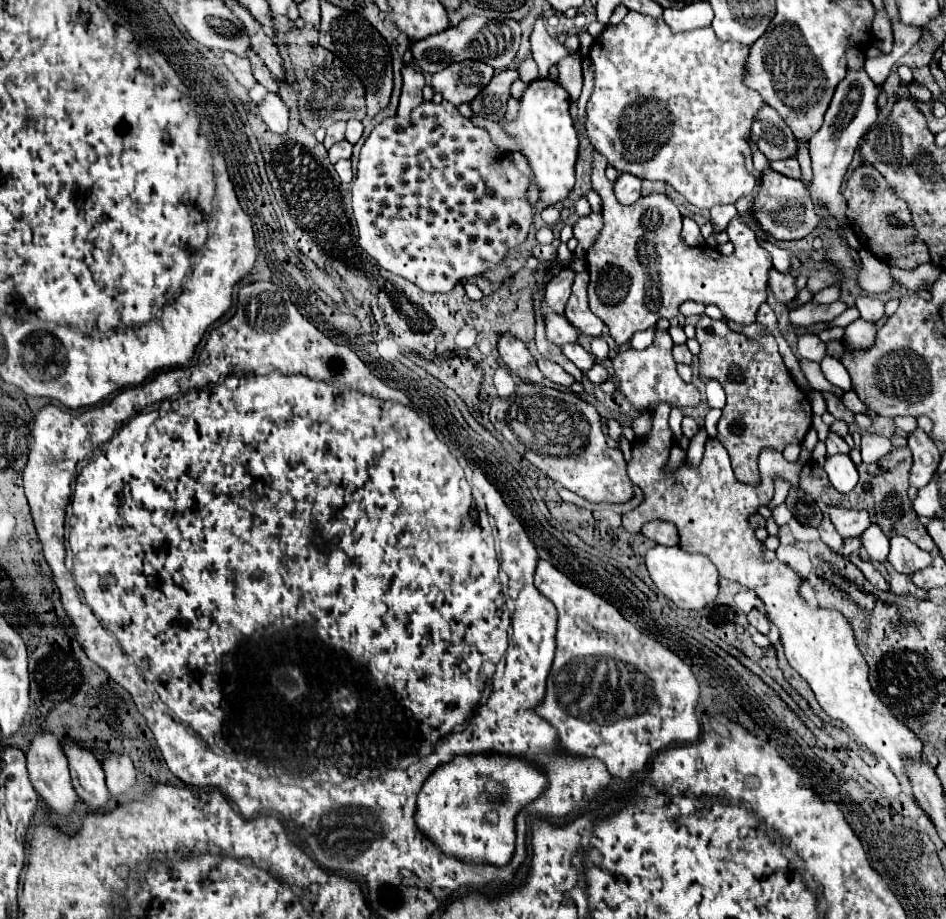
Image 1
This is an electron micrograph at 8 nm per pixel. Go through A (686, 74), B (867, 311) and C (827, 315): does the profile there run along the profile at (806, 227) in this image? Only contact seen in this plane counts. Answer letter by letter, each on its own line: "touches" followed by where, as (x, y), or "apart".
A: touches (756, 185)
B: apart
C: apart

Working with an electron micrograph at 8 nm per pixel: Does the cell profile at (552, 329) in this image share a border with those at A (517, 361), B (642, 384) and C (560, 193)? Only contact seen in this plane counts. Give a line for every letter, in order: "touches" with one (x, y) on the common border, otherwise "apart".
A: apart
B: apart
C: apart

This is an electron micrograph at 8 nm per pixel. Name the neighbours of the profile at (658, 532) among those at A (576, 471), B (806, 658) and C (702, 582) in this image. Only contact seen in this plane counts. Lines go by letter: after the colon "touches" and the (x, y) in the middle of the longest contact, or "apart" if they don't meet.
A: apart
B: touches (668, 522)
C: touches (665, 546)

